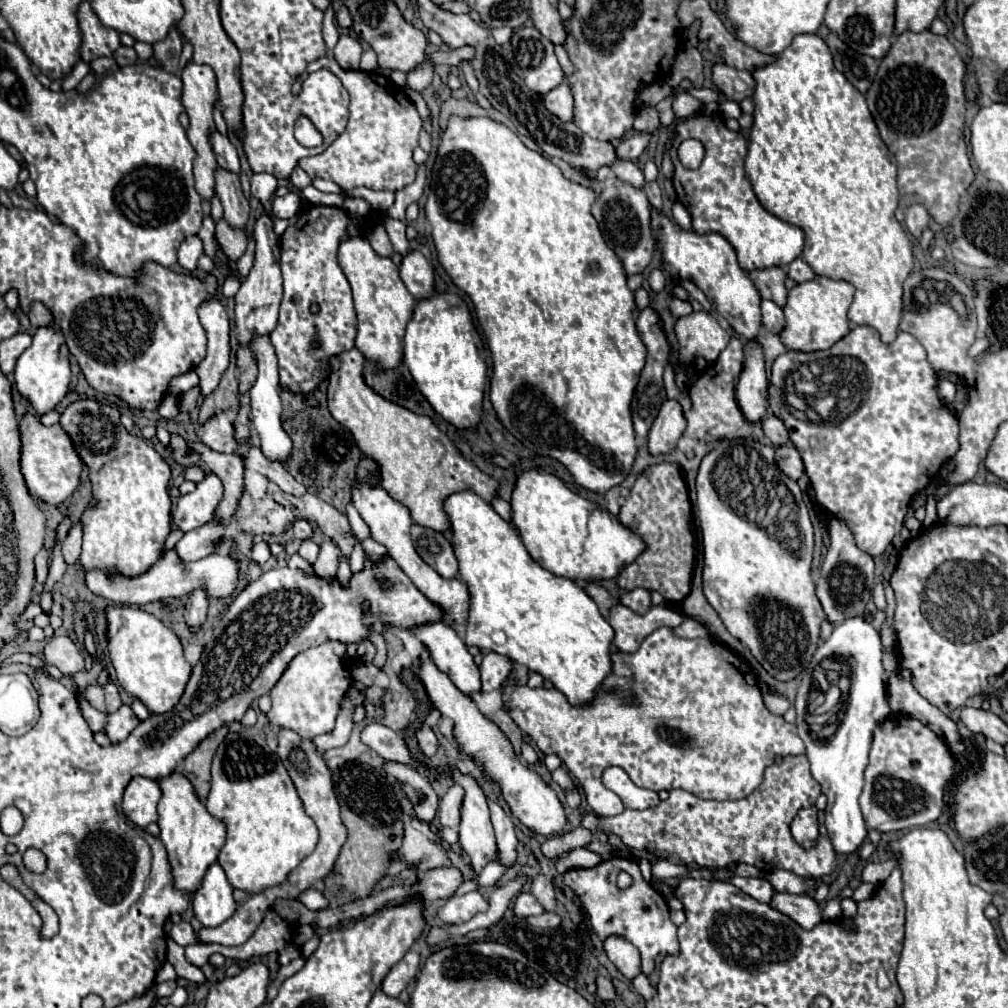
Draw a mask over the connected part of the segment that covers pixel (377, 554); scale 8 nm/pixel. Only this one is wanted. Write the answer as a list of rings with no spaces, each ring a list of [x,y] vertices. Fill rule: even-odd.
[[[366,539],[362,545],[364,545],[364,551],[366,551],[366,557],[380,559],[380,557],[386,555],[386,547],[380,545],[380,543],[376,543],[374,539]]]

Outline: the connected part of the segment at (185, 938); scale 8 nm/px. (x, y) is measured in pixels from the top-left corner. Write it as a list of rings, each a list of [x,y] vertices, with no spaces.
[[[186,921],[174,923],[174,925],[172,925],[172,931],[170,931],[170,937],[172,937],[178,945],[182,945],[182,947],[196,943],[194,929],[192,929],[192,927],[190,927],[190,923],[186,923]]]

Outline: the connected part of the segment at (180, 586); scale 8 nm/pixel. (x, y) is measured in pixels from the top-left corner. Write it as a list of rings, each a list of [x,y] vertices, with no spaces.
[[[225,541],[220,545],[216,553],[201,559],[201,561],[184,563],[176,549],[166,551],[166,555],[162,557],[162,561],[158,561],[148,573],[134,577],[134,579],[126,579],[126,577],[116,577],[116,581],[110,581],[108,577],[104,577],[104,573],[86,573],[86,585],[92,593],[112,601],[112,603],[128,603],[128,605],[146,605],[152,601],[160,601],[160,599],[170,599],[170,597],[182,597],[182,595],[190,595],[196,587],[204,587],[208,597],[226,597],[232,595],[234,587],[236,587],[236,579],[238,579],[238,563],[236,559],[232,559],[228,553],[229,542]]]

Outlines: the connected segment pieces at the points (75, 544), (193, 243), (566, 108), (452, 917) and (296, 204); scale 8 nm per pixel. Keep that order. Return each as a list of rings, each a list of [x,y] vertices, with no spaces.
[[[78,519],[72,529],[68,531],[68,537],[62,545],[62,555],[64,555],[64,561],[66,565],[74,565],[80,557],[80,551],[82,551],[82,519]]]
[[[190,235],[182,241],[182,245],[178,247],[178,263],[186,269],[186,271],[194,271],[198,265],[198,257],[202,255],[202,241],[198,235]]]
[[[560,83],[556,89],[552,89],[550,93],[544,95],[544,107],[554,113],[556,117],[560,117],[562,121],[572,121],[572,93],[568,89],[568,85]]]
[[[470,891],[466,895],[450,897],[446,905],[440,907],[438,917],[446,925],[460,925],[468,921],[470,917],[474,917],[476,913],[484,913],[486,909],[488,909],[488,901],[478,891]]]
[[[288,191],[284,197],[274,197],[272,213],[280,219],[294,217],[302,207],[302,195],[298,191]]]

